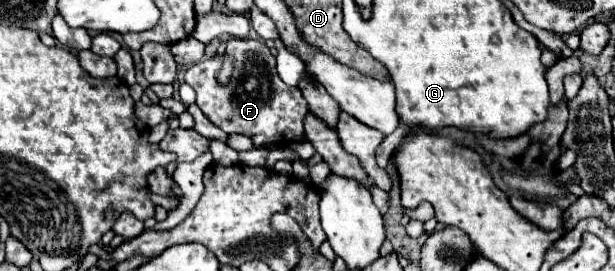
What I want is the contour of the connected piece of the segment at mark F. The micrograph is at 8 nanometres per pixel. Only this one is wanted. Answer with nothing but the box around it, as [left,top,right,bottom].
[184,38,308,148]

